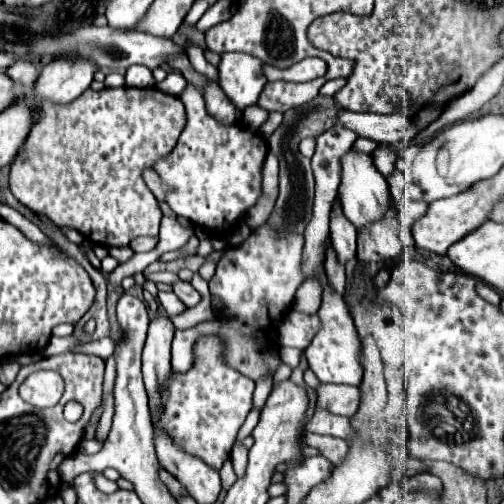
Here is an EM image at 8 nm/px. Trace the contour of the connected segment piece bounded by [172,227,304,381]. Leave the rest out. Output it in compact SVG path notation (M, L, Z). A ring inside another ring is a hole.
M258 227L240 247L226 251L218 261L216 275L210 279L210 293L228 309L228 315L176 331L172 341L172 371L186 373L192 367L194 339L214 333L222 335L230 347L230 367L238 369L252 381L274 375L282 365L280 355L272 351L278 327L290 313L294 295L304 281L302 249L304 239L300 239L300 235L268 235L268 231L260 231Z

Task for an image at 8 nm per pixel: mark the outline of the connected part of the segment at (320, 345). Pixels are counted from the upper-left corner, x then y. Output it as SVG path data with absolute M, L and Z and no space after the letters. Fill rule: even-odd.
M322 277L324 295L322 305L318 309L318 317L322 321L322 329L316 333L312 343L304 349L304 355L310 363L310 369L316 373L316 377L322 383L348 383L348 385L360 385L362 383L362 365L360 365L360 341L356 335L354 321L342 301L340 295L334 295L328 287L326 277Z

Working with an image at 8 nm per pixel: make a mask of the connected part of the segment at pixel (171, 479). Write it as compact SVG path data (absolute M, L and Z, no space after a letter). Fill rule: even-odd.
M162 465L158 467L158 479L166 485L166 489L170 491L170 495L172 495L176 501L182 499L182 497L188 497L188 495L190 495L188 489L186 489L186 487L184 487L184 485L182 485L182 483L172 475L172 473L168 473Z

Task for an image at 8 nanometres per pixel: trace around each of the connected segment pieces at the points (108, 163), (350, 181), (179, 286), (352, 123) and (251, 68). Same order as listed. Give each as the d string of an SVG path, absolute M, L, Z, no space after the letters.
M104 87L102 91L86 89L84 95L68 103L68 107L44 107L44 115L32 127L32 135L28 135L24 151L20 151L16 163L10 167L10 191L34 213L46 215L58 227L74 227L88 241L102 247L128 245L130 239L140 235L158 237L162 211L152 191L144 185L142 171L172 151L184 127L186 111L180 99L166 95L156 87Z
M348 151L342 159L342 183L340 183L340 201L344 217L360 231L380 219L386 217L390 211L390 189L382 173L374 167L370 155L360 155L356 151Z
M176 281L176 283L172 285L172 291L178 295L178 299L180 299L186 307L194 307L194 305L198 305L198 301L200 301L200 293L198 293L190 283Z
M338 111L334 125L354 131L358 137L372 139L376 143L398 143L410 141L416 137L418 129L412 125L412 119L406 115L378 115L378 113L354 113Z
M224 53L218 65L220 87L222 91L236 103L236 107L244 109L254 105L262 87L266 85L264 63L248 53Z

